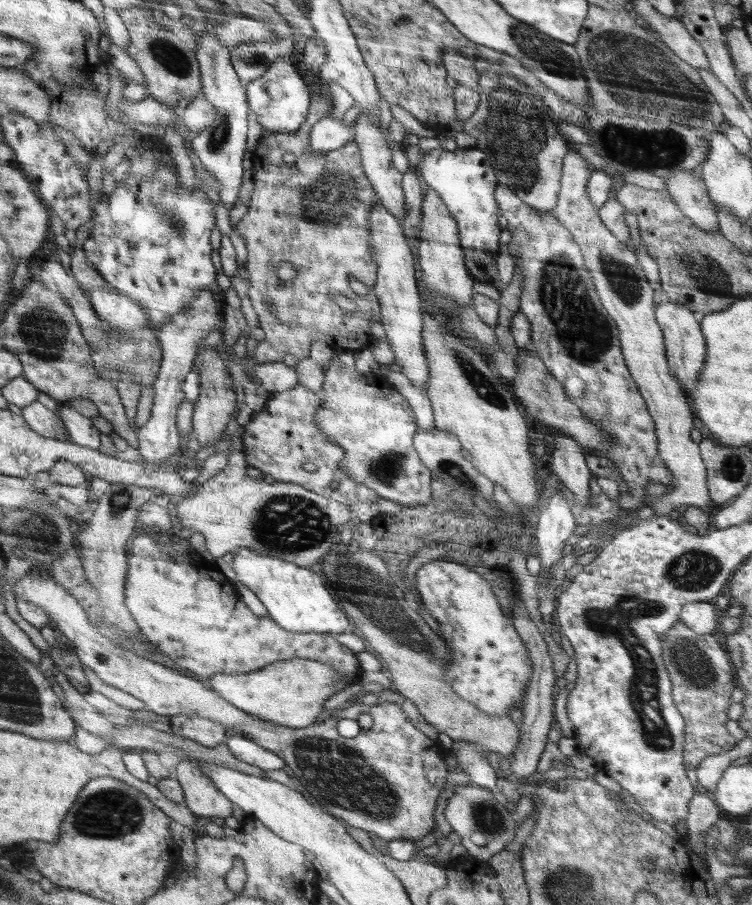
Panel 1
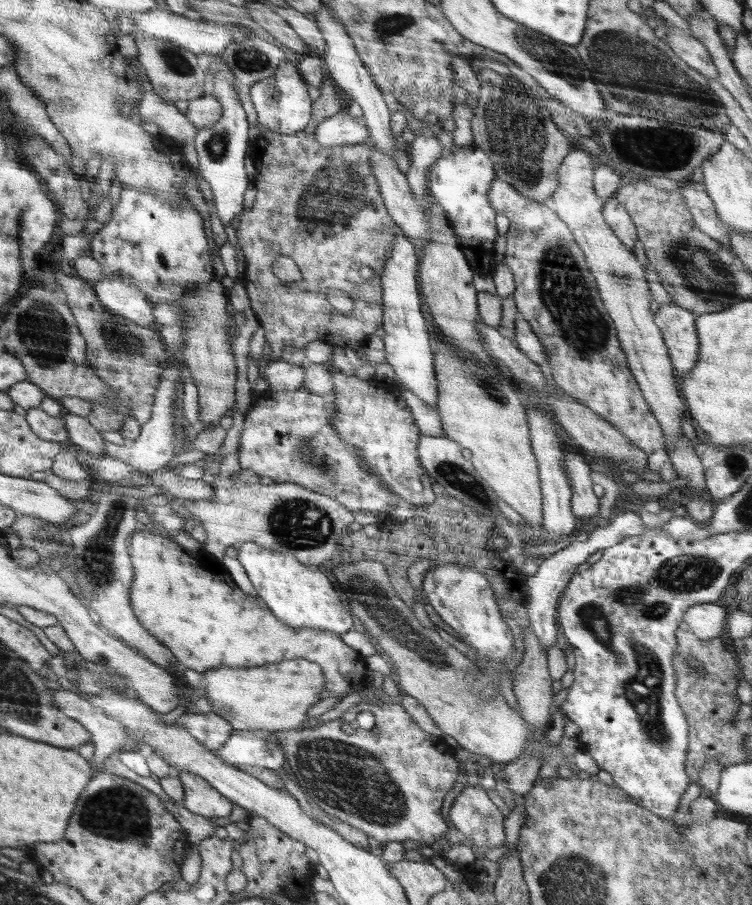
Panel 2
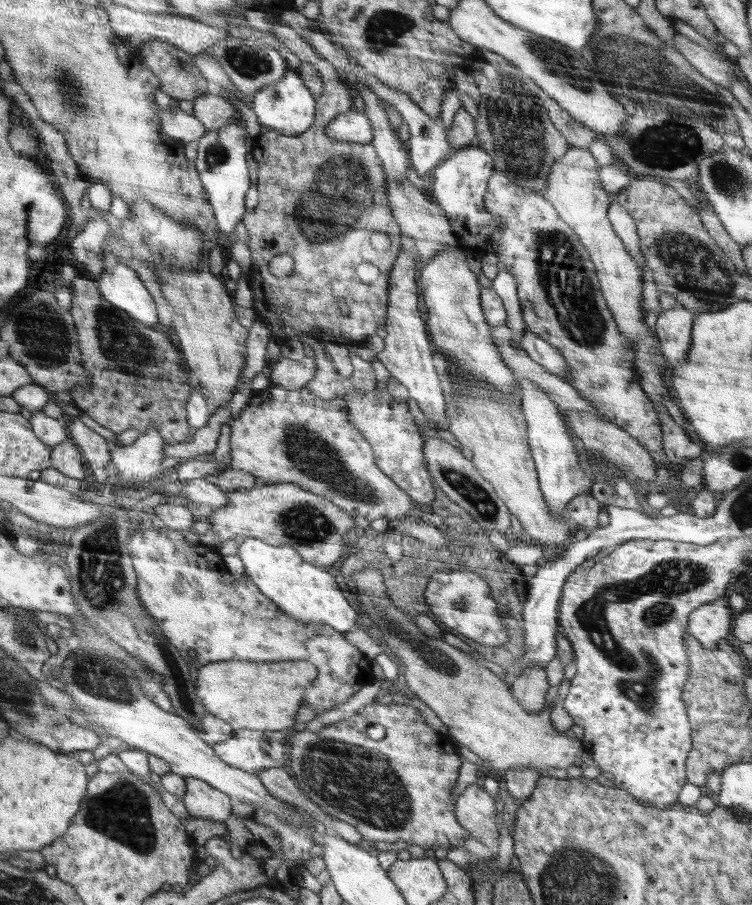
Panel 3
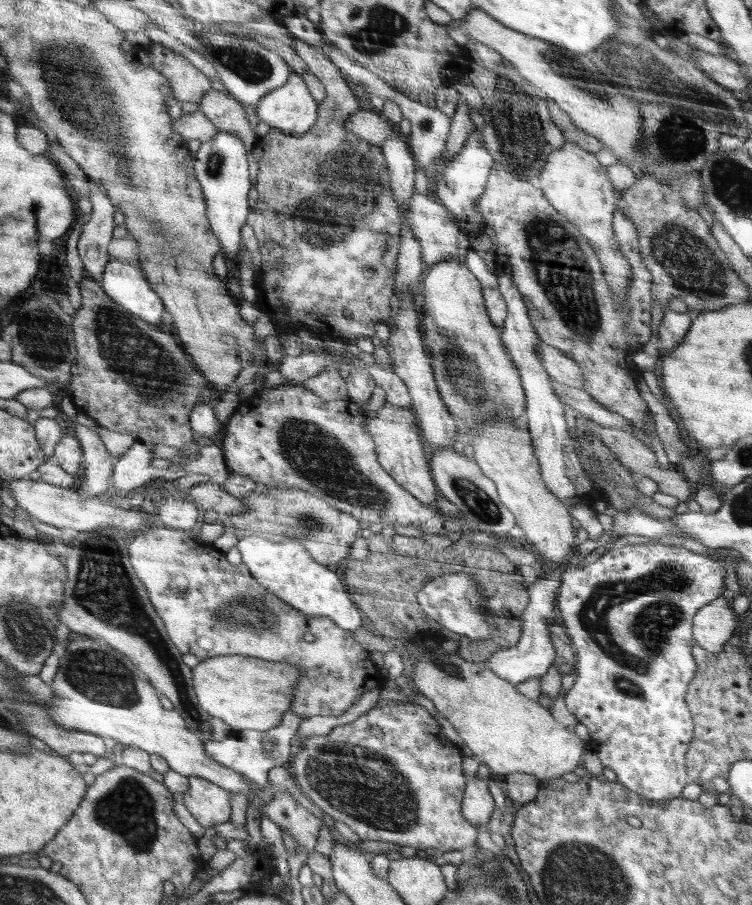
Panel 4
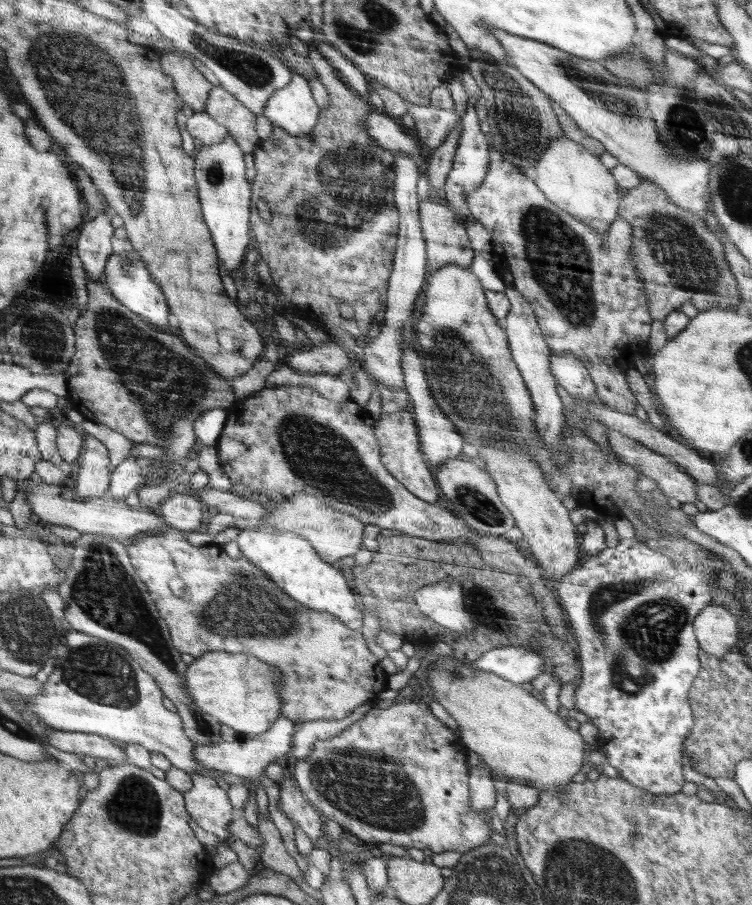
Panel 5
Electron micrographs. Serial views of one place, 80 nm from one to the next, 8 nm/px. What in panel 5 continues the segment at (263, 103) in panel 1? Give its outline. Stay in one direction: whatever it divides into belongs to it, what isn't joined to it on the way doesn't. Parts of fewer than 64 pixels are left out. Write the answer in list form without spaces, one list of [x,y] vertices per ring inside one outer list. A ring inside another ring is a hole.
[[[293,73],[288,86],[276,90],[266,102],[264,117],[291,135],[311,133],[318,124],[318,106],[311,84]]]

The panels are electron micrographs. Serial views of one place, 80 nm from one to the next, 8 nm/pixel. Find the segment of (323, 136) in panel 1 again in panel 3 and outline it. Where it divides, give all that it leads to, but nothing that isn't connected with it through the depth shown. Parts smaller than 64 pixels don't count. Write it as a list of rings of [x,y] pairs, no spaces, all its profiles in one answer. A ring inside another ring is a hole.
[[[350,111],[334,118],[326,128],[326,134],[330,140],[338,140],[343,143],[371,144],[373,133],[368,117],[356,111]]]

